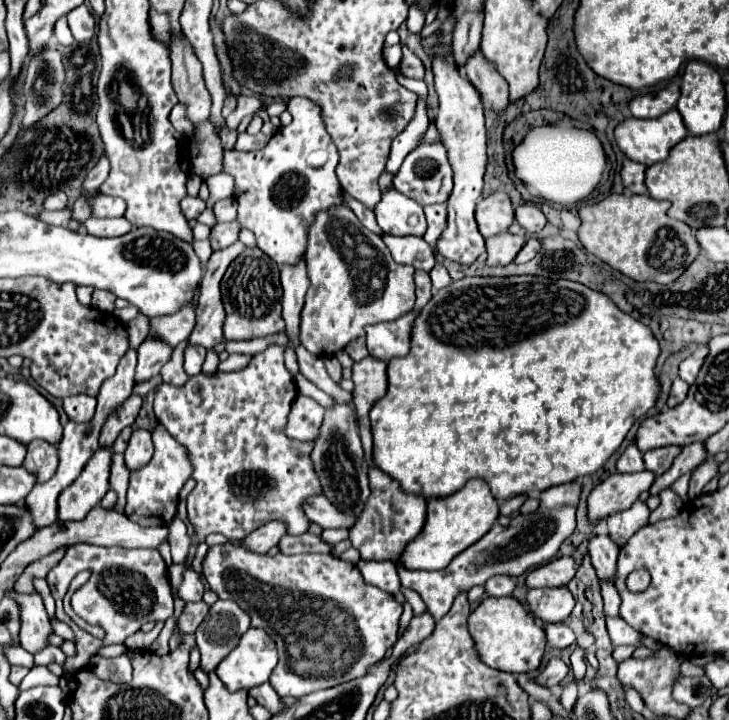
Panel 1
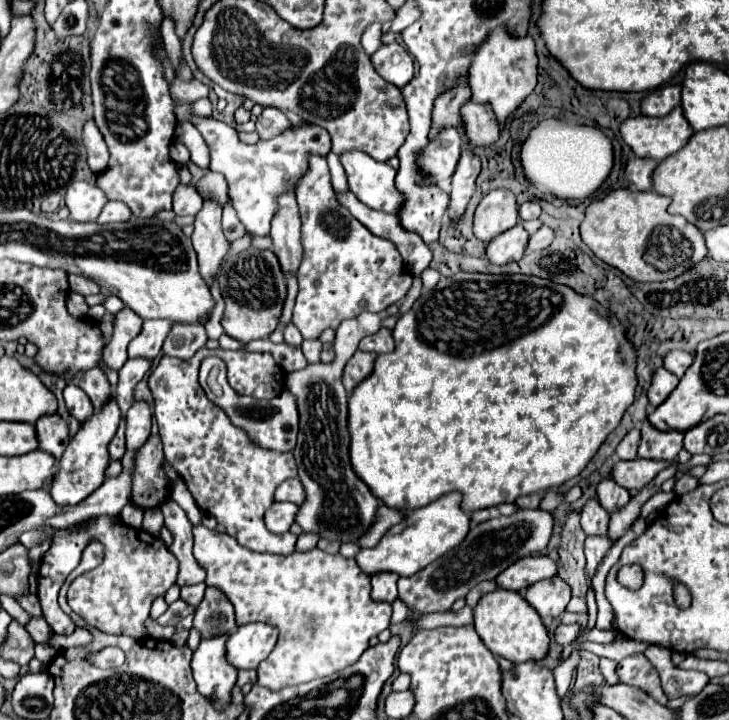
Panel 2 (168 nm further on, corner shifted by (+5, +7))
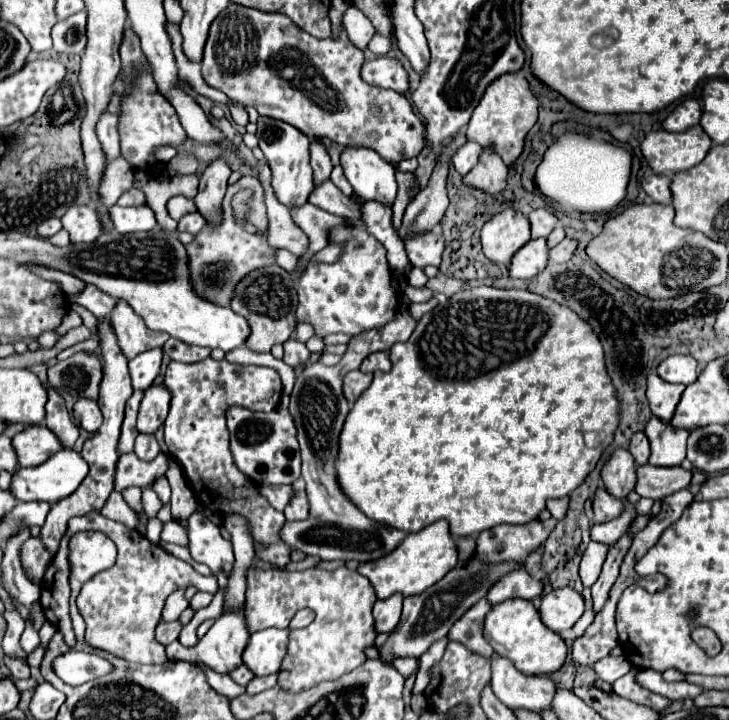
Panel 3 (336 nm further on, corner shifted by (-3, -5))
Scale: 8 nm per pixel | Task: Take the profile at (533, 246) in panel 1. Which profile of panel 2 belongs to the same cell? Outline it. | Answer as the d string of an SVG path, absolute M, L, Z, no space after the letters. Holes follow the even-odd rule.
M541 226L539 232L535 232L529 238L529 250L543 250L553 242L553 230L549 226Z

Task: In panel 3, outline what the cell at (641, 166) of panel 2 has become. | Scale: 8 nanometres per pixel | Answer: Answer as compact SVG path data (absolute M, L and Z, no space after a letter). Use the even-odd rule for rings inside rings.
M651 174L651 176L645 176L641 182L647 196L651 196L653 202L659 202L659 204L671 204L669 184L671 184L671 178L665 174Z

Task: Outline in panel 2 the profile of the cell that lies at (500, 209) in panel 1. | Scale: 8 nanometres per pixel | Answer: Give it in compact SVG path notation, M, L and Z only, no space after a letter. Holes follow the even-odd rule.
M491 190L475 208L473 234L481 242L489 244L501 232L513 228L517 218L515 194L509 190Z

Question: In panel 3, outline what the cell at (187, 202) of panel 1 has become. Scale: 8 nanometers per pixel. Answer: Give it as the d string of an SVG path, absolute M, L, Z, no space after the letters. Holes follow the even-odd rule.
M199 212L185 214L185 216L179 220L179 232L191 232L191 234L197 234L203 226L205 226L205 218L203 218Z

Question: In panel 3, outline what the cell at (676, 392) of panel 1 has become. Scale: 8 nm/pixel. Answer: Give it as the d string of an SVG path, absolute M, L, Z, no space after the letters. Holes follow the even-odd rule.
M655 372L647 378L647 400L651 406L653 416L657 416L663 422L669 422L679 400L683 394L683 384L671 384L659 378Z

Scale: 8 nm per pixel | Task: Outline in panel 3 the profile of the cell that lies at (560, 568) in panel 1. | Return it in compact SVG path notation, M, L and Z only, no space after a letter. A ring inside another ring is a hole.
M519 568L515 572L509 572L507 576L503 576L503 580L499 580L491 588L491 592L487 594L487 600L491 600L491 604L499 604L509 598L533 600L541 594L543 594L543 582L535 580L527 570Z

